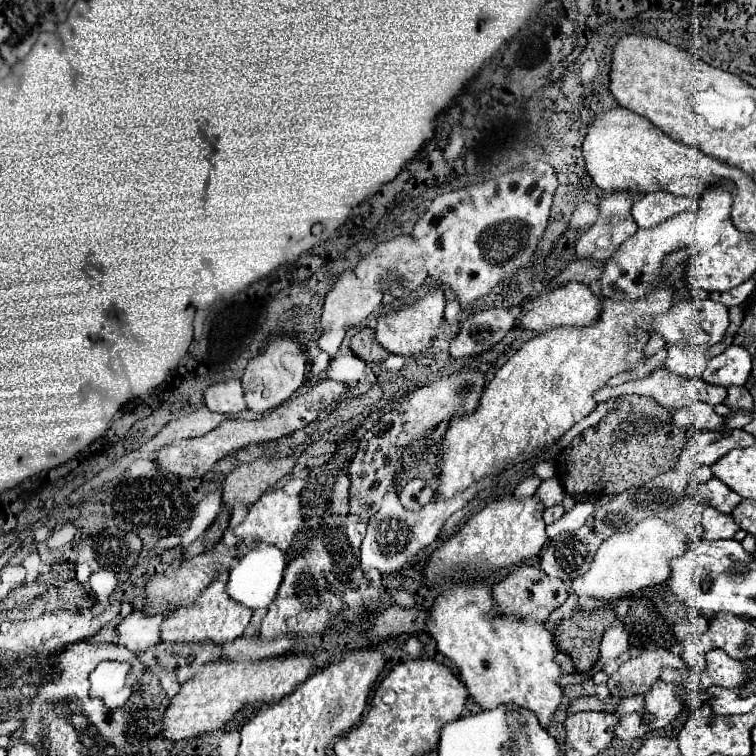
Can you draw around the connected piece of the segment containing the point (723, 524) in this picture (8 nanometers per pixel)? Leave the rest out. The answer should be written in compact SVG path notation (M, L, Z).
M705 501L703 505L703 539L705 541L719 541L719 539L733 539L733 535L741 529L733 515L721 515L715 507L709 507Z

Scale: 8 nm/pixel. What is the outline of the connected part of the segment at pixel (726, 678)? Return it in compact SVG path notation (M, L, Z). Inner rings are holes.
M709 651L707 653L707 667L705 671L699 673L699 681L701 676L701 685L719 685L719 687L731 687L731 689L737 689L743 685L745 681L745 671L743 671L743 665L741 661L735 661L731 659L729 655L725 655L725 651Z

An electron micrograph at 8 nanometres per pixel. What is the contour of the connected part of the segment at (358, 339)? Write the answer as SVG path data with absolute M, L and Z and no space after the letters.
M359 327L355 335L351 337L351 349L357 357L361 357L365 363L373 365L377 361L387 359L387 351L377 343L375 331L371 327Z

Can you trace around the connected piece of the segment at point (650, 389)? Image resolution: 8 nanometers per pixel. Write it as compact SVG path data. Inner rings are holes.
M657 369L653 371L651 375L647 375L645 379L637 379L637 381L629 381L629 383L623 383L623 385L617 385L617 387L601 387L597 393L595 393L595 401L597 403L603 403L603 401L609 401L613 397L621 397L621 395L627 395L627 393L637 393L637 395L649 395L653 397L659 405L667 407L667 409L679 409L691 401L705 401L709 405L717 405L721 403L725 397L727 397L727 389L725 387L713 387L701 379L689 379L689 377L681 377L681 375L673 375L671 371L667 369Z

